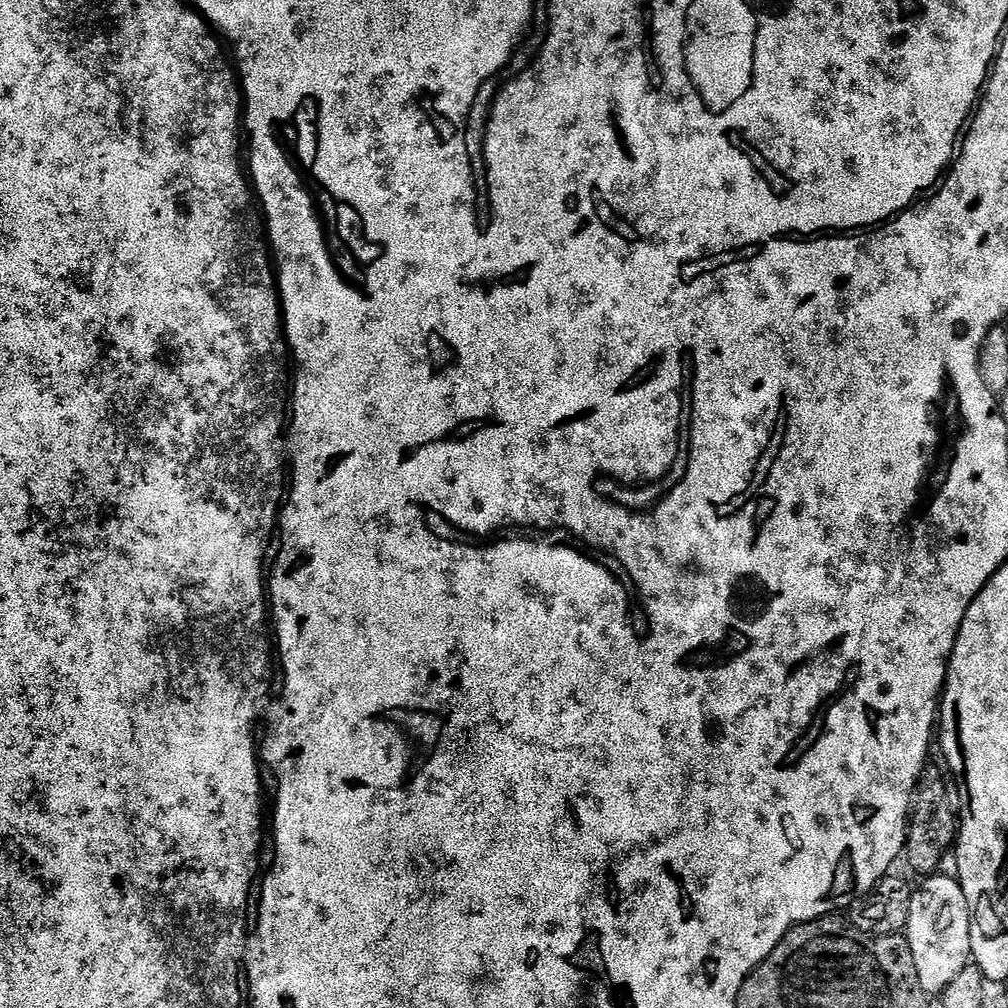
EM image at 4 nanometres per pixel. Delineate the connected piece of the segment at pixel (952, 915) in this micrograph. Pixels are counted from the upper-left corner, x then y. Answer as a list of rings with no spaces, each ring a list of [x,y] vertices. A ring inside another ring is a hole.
[[[929,875],[923,881],[925,884],[913,891],[910,918],[906,929],[918,978],[930,994],[943,994],[946,986],[950,986],[955,976],[962,974],[964,967],[972,960],[970,942],[972,911],[966,902],[966,894],[962,894],[959,880],[951,875],[948,875],[949,877],[940,875]]]

